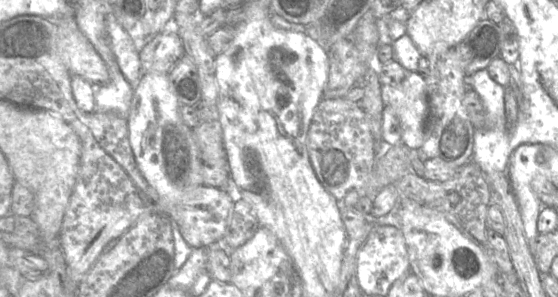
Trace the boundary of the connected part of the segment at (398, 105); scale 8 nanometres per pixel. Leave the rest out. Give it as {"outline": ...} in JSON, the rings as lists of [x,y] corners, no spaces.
{"outline":[[[410,73],[397,86],[381,86],[385,106],[394,109],[401,123],[401,142],[410,149],[419,150],[425,139],[425,126],[429,116],[427,86],[424,77]]]}

